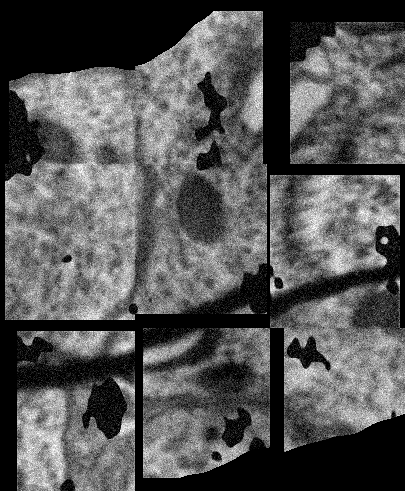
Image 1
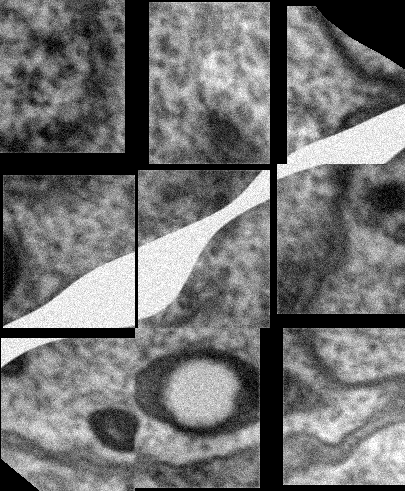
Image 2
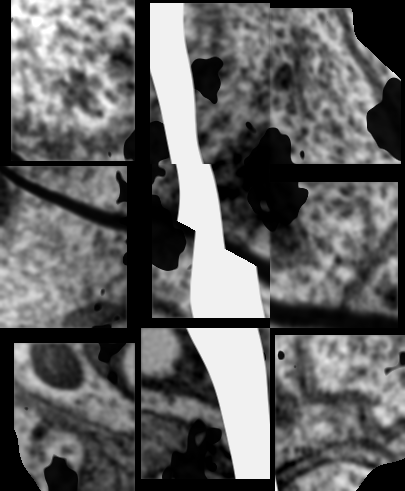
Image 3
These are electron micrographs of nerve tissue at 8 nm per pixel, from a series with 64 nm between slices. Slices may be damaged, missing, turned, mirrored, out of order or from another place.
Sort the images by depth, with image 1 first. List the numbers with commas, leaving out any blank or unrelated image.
1, 2, 3

